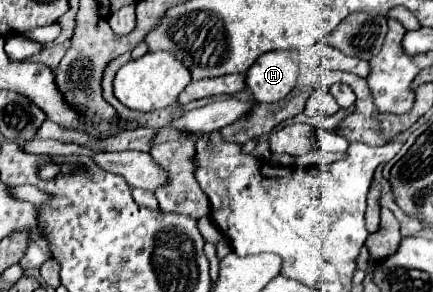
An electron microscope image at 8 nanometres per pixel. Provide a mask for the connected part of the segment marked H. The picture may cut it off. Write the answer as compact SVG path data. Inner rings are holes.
M270 51L254 61L246 73L246 87L256 103L276 103L296 85L298 63L294 51Z

